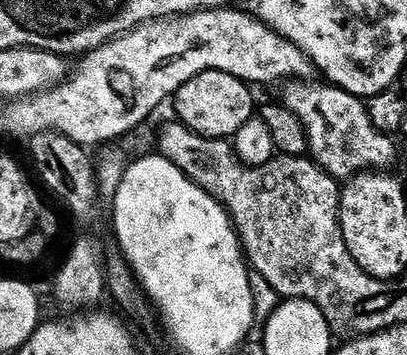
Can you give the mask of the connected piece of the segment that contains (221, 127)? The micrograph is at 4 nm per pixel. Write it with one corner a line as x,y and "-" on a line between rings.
206,71
193,77
173,96
178,122
206,139
233,137
255,114
255,95
243,80
224,71

